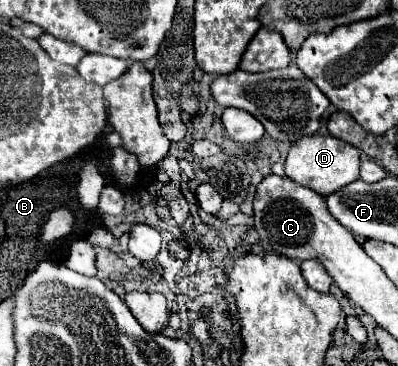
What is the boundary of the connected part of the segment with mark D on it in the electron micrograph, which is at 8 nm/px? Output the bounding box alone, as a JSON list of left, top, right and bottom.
[284,135,360,195]

